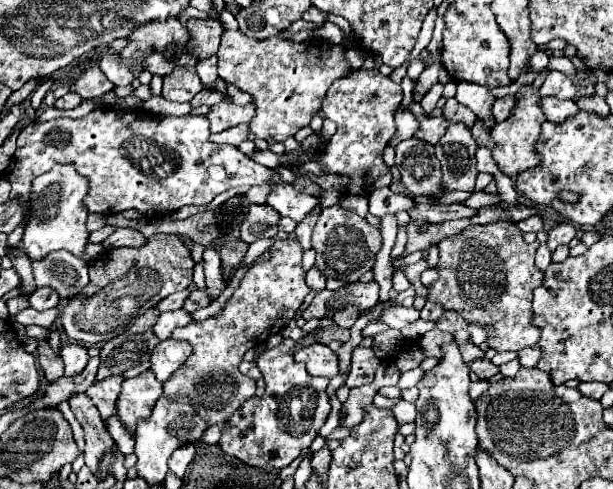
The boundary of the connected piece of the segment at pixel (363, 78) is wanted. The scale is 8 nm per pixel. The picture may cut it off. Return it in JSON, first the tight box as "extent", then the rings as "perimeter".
{"extent":[320,69,402,193],"perimeter":[[[378,69],[352,71],[350,75],[332,83],[332,87],[328,89],[322,103],[322,113],[326,119],[332,119],[338,125],[338,131],[322,149],[320,159],[326,165],[326,173],[338,173],[350,179],[348,185],[350,193],[370,191],[376,177],[388,171],[388,167],[382,161],[382,151],[392,139],[390,127],[392,135],[396,133],[394,109],[400,101],[402,101],[400,85],[390,81],[390,77],[380,75]]]}

